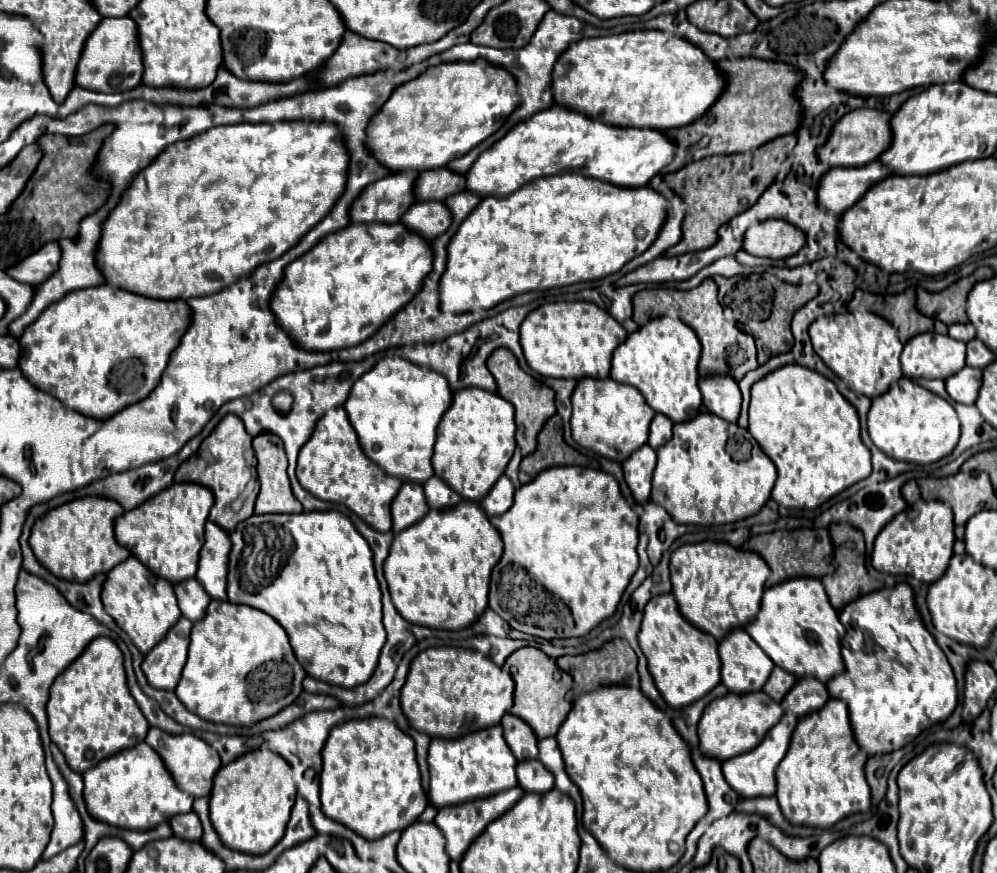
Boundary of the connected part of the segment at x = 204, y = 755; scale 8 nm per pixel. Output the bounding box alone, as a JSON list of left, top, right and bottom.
[145,727,221,797]

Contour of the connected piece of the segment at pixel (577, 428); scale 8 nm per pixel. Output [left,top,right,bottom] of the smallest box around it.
[571,379,655,463]

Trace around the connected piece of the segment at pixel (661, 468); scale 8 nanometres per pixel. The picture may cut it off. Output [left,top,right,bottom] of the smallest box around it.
[651,413,777,525]

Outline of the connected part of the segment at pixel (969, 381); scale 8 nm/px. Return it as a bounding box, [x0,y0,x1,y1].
[947,367,981,405]

